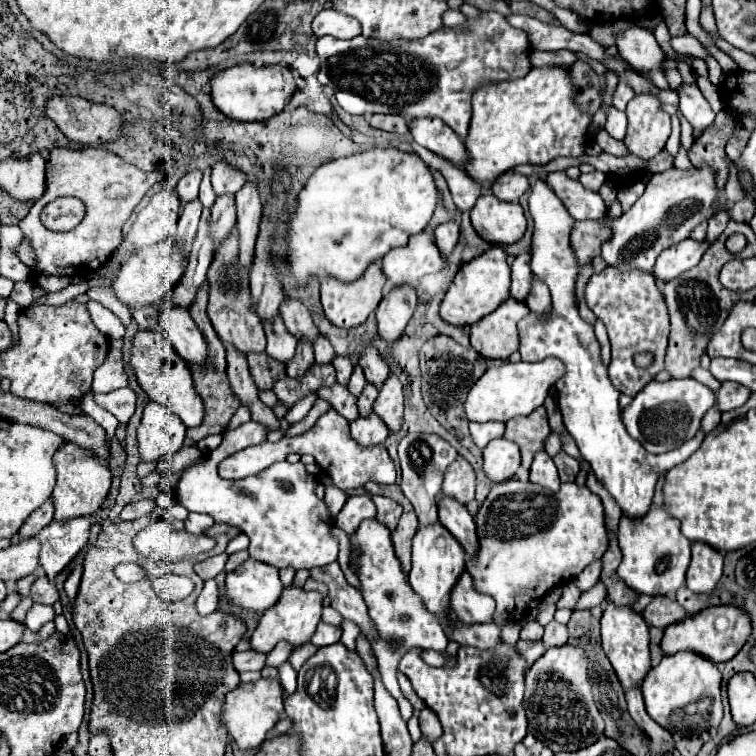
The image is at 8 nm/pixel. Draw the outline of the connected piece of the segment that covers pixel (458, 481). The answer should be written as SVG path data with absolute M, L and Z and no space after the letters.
M457 456L457 462L449 466L443 482L441 496L453 498L467 506L475 498L475 472L467 460Z

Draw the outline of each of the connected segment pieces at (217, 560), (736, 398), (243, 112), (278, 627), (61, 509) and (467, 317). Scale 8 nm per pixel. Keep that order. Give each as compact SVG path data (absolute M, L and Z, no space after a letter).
M223 552L223 554L219 554L219 556L205 558L205 560L197 562L197 564L195 564L195 572L197 572L203 580L209 580L209 578L215 578L215 576L223 570L225 562L227 562L227 554Z
M721 382L721 388L715 392L717 400L717 408L719 412L727 412L727 410L735 410L739 406L743 406L749 398L749 390L745 390L745 386L737 386L737 382Z
M239 64L219 72L211 80L211 96L215 106L233 120L267 120L279 114L295 96L297 82L289 66L261 66L255 68L253 64Z
M289 586L281 594L281 602L269 610L269 614L263 614L253 636L251 636L251 650L257 650L261 654L269 654L279 642L289 642L293 648L299 648L307 644L321 620L321 606L323 598L319 592L305 592L303 588Z
M67 442L61 450L55 452L53 466L57 472L57 484L51 494L51 502L55 506L55 518L53 518L55 522L91 516L95 510L101 508L111 488L111 472L103 462L99 462L97 458L85 456L85 450L81 450L73 442Z
M493 246L491 250L483 252L481 256L461 266L441 302L443 320L459 326L471 326L473 322L491 314L499 304L503 304L509 298L509 284L511 284L511 268L507 262L507 252L501 246Z

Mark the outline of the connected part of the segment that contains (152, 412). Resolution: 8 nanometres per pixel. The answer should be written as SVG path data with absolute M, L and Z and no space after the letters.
M149 402L143 410L137 428L141 462L157 462L163 456L175 454L185 442L185 424L169 408Z

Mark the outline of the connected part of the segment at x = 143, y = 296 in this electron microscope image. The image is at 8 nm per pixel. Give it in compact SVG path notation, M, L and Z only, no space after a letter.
M171 236L165 244L149 246L145 250L141 250L141 254L129 258L129 262L125 262L125 266L113 280L111 290L129 310L153 306L179 282L183 270L185 270L185 266L181 266L181 254L177 254L177 250L173 250L173 236Z

